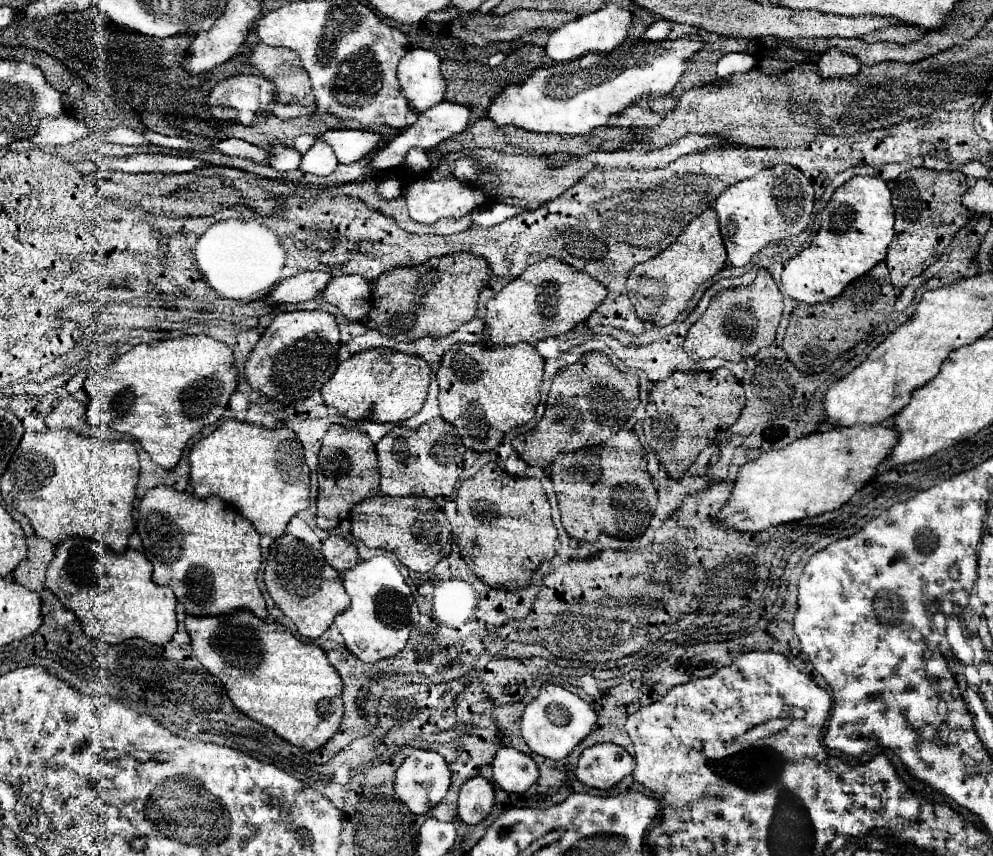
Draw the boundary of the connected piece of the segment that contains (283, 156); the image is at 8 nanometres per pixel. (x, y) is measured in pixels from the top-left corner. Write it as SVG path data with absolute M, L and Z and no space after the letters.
M274 142L268 150L268 166L286 172L296 170L302 162L302 152L294 150L294 146L288 146L284 142Z

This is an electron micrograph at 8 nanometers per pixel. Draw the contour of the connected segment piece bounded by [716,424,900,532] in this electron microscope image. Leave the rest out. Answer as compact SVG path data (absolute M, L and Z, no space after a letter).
M864 424L864 426L838 426L824 432L814 432L810 436L798 438L782 450L764 452L758 460L746 462L740 466L740 478L736 480L728 504L716 516L726 526L732 526L740 532L760 532L772 526L782 526L792 520L802 520L806 516L818 516L832 512L846 504L860 488L864 488L876 476L880 462L892 452L892 446L898 444L900 434L894 426L882 424Z

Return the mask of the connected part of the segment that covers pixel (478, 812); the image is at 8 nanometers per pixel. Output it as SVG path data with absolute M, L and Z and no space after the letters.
M472 778L460 788L458 816L464 824L482 822L494 806L494 786L486 778Z

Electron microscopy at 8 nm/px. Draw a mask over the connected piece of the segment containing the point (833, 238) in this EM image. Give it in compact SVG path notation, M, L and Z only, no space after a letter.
M854 176L834 192L822 210L822 226L812 244L784 264L782 286L792 300L810 306L838 298L850 282L886 258L892 238L894 208L886 182L872 176Z

